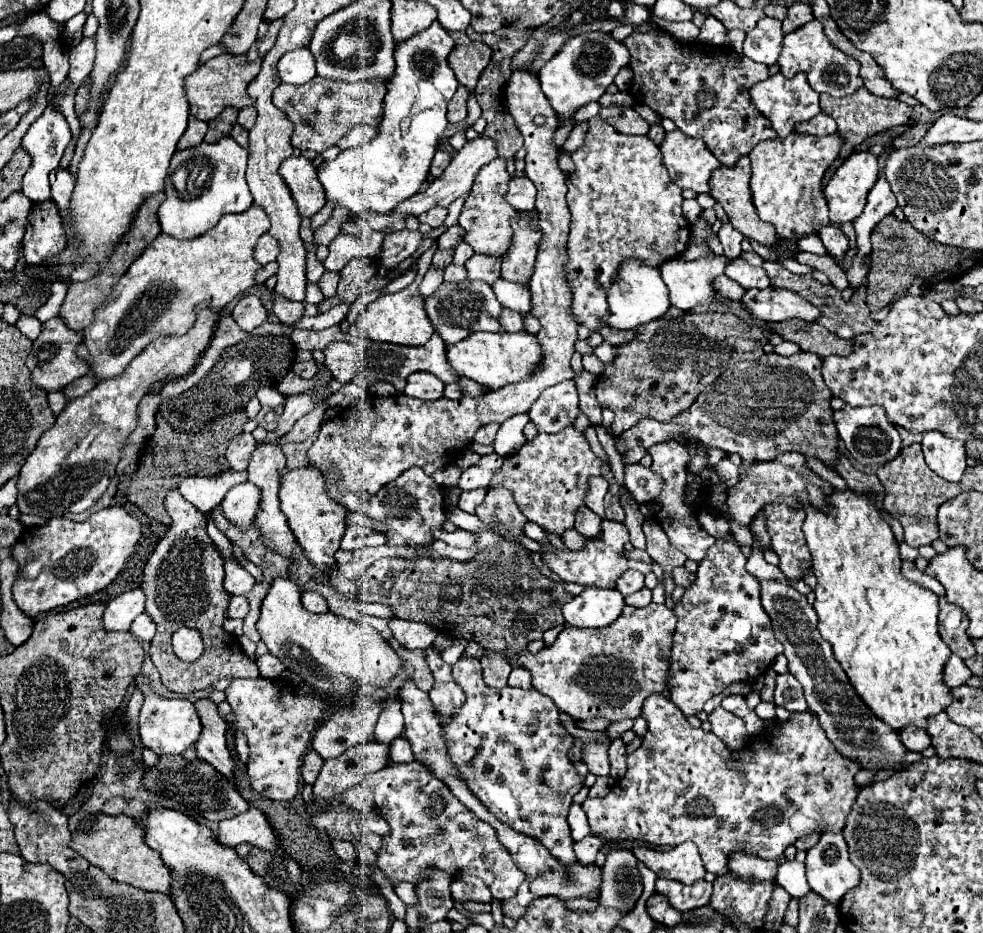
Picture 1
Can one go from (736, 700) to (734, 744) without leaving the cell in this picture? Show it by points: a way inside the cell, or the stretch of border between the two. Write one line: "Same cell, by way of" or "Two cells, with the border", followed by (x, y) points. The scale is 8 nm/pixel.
Two cells, with the border (721, 706), (722, 708), (724, 708), (724, 710), (728, 710), (728, 712), (731, 712), (733, 715), (739, 716), (741, 718)

